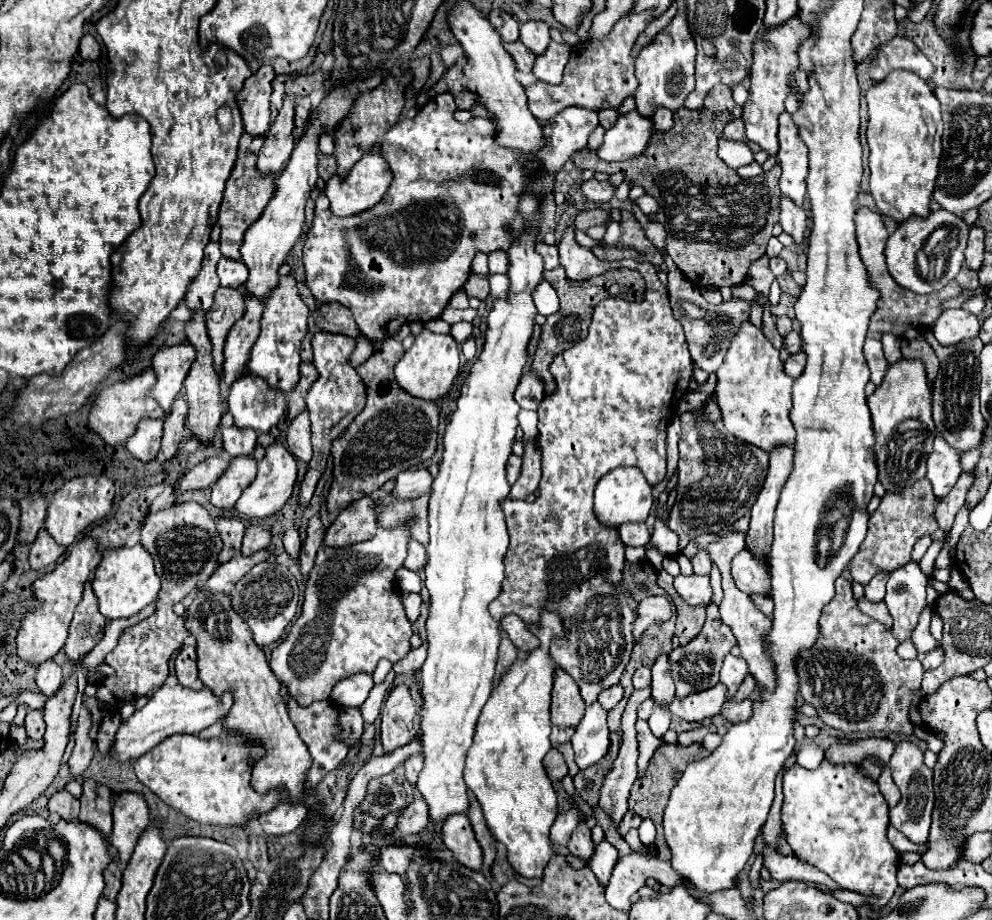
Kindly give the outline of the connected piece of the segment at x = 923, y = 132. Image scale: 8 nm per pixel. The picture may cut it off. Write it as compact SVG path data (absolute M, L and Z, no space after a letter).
M895 70L883 82L869 88L867 104L867 144L871 148L869 188L877 210L895 222L903 222L911 216L927 216L939 174L943 134L941 108L933 90L925 80L913 76L913 72Z

